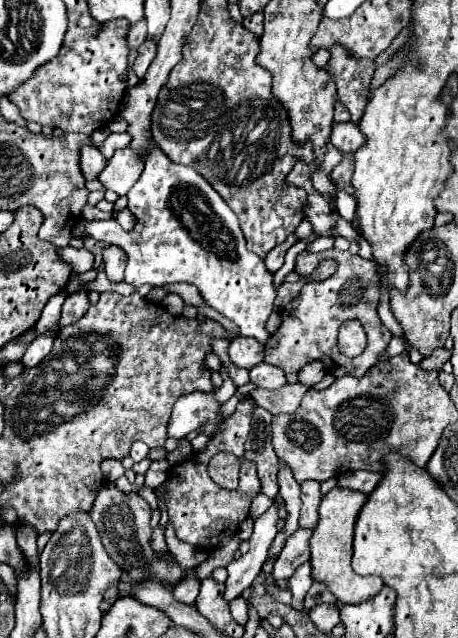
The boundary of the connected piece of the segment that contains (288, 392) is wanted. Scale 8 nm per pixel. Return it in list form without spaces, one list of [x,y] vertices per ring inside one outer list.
[[[292,383],[292,385],[284,385],[282,389],[276,389],[276,391],[256,389],[250,393],[250,397],[260,407],[270,411],[272,415],[278,415],[278,413],[294,413],[300,407],[300,401],[306,391],[308,391],[306,385]]]

